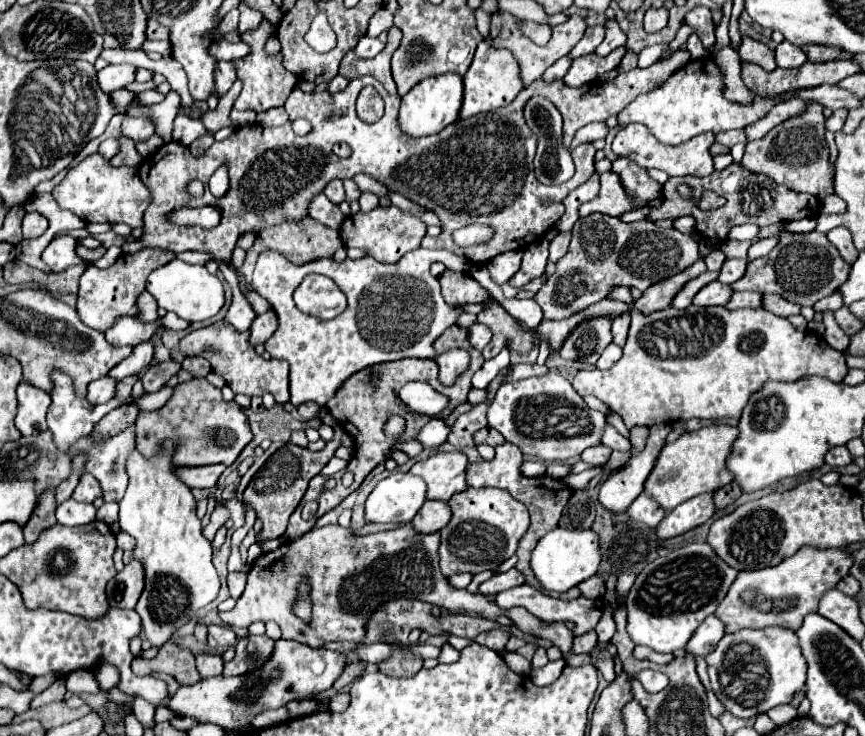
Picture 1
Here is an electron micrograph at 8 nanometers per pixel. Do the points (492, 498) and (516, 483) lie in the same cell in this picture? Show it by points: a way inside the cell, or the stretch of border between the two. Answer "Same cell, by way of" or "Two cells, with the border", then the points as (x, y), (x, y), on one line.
Two cells, with the border (468, 486), (501, 488), (502, 490), (509, 491), (517, 501), (522, 501), (525, 504), (525, 507), (529, 510), (530, 522)

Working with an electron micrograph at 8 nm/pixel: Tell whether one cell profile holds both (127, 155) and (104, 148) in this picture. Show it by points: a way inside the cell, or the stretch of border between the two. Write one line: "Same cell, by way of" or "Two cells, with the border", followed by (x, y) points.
Two cells, with the border (110, 160), (118, 153), (119, 142), (117, 141), (117, 139)

